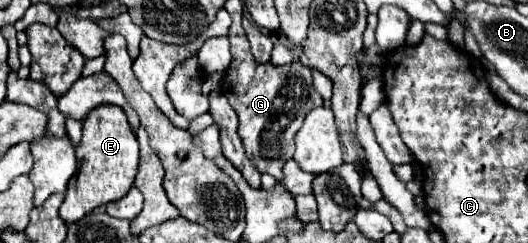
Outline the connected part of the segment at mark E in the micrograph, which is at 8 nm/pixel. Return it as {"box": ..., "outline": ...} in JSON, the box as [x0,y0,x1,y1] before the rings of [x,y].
{"box":[59,105,139,223],"outline":[[[99,105],[85,117],[83,137],[75,147],[77,153],[77,173],[69,181],[65,201],[59,209],[63,221],[73,223],[91,213],[99,205],[107,205],[127,195],[133,187],[133,179],[137,175],[139,165],[139,145],[129,127],[125,111],[117,105]]]}

